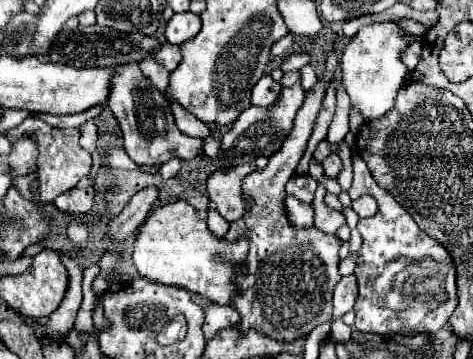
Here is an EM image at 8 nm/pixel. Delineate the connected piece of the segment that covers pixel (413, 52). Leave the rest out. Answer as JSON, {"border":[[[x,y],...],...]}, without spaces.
{"border":[[[407,34],[405,38],[407,38],[409,44],[407,44],[405,54],[401,56],[401,62],[405,62],[405,66],[407,66],[409,70],[413,70],[413,68],[417,66],[419,58],[421,58],[421,42],[419,42],[419,38],[413,36],[413,34]]]}

